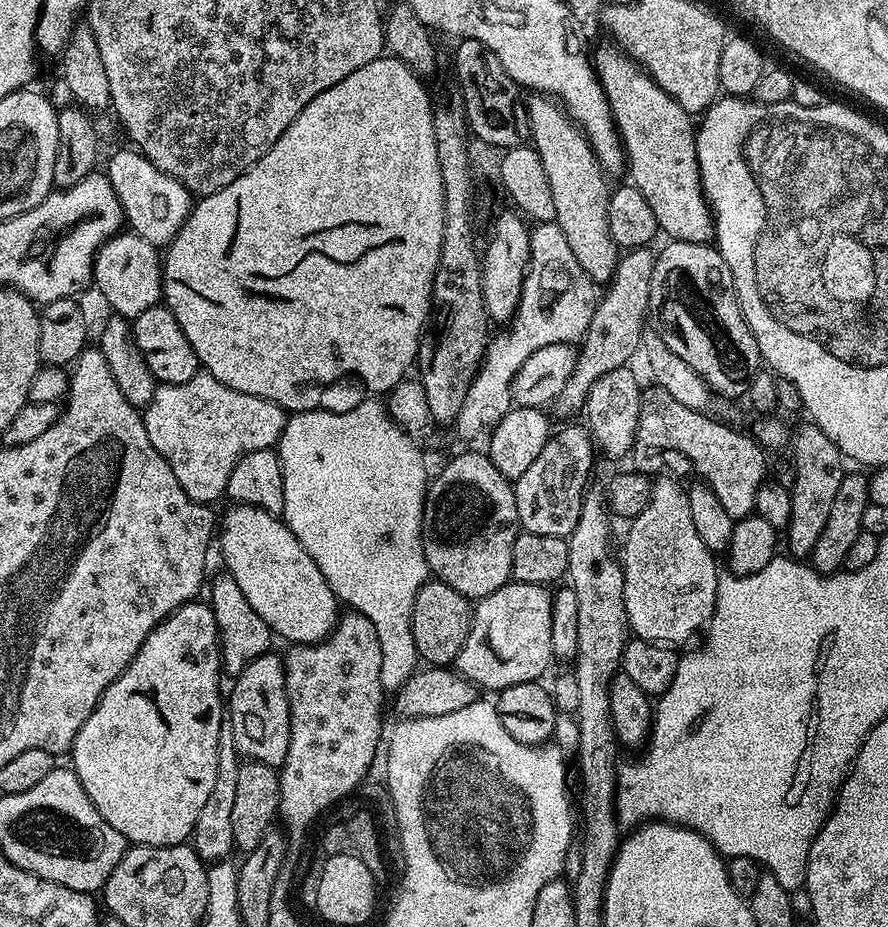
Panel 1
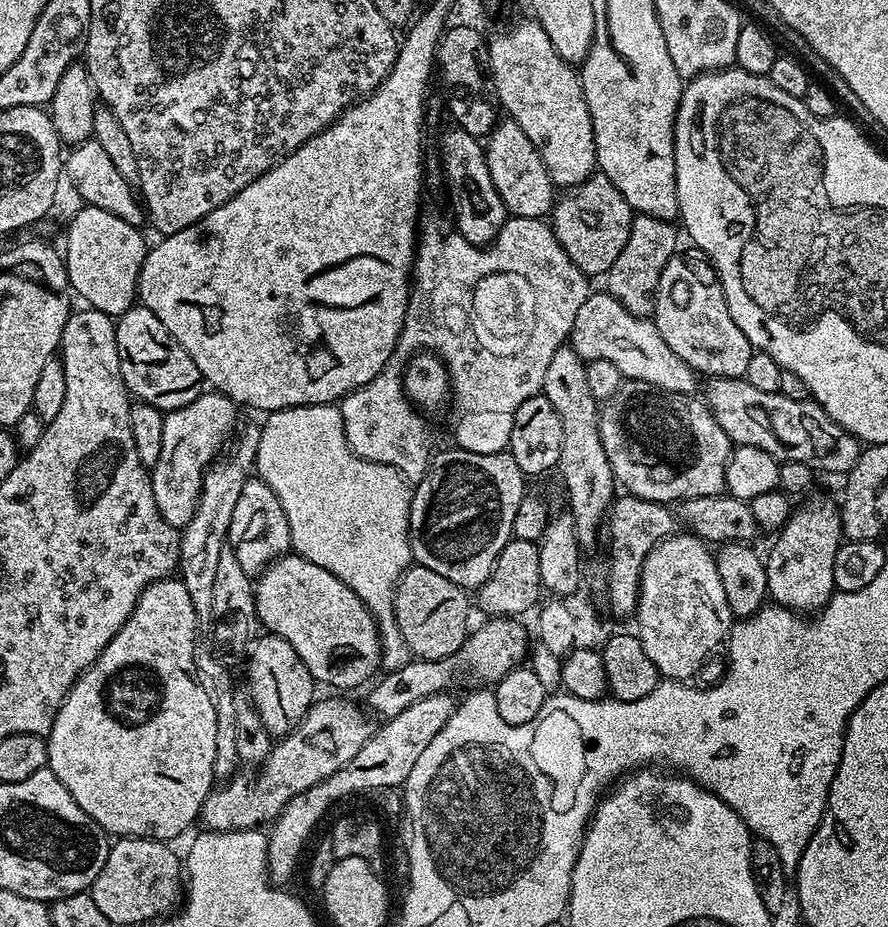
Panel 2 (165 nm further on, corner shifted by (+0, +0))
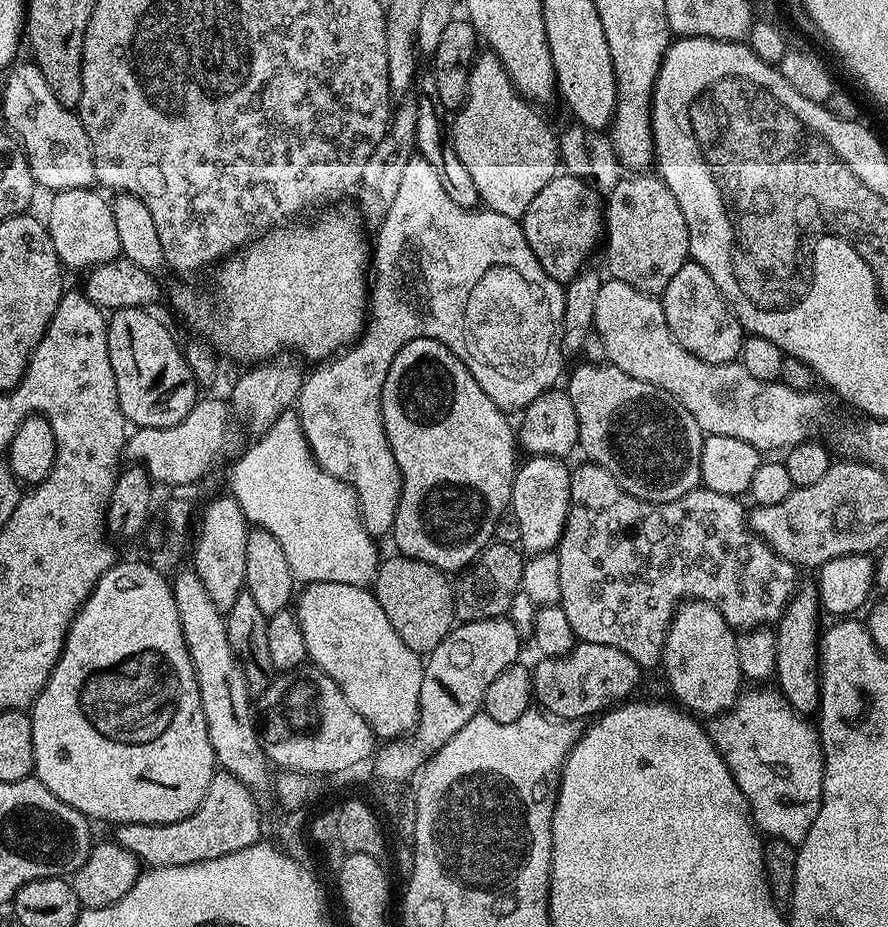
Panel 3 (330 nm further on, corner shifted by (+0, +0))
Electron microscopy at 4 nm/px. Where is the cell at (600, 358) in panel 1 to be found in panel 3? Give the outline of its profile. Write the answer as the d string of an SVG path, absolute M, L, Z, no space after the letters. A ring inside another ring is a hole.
M645 170L643 172L632 172L631 174L624 174L628 176L624 176L620 181L617 182L616 185L613 186L612 189L608 192L608 200L606 196L606 203L602 208L602 215L604 218L604 230L606 233L606 244L608 240L608 273L607 275L611 277L613 280L617 280L618 282L626 282L626 286L634 286L634 290L642 290L647 294L647 296L659 297L666 290L666 286L670 286L670 278L674 278L674 274L678 274L678 270L682 270L682 266L684 264L689 263L690 260L690 230L686 226L686 218L682 218L682 206L678 206L678 198L674 198L674 194L670 190L670 186L666 186L666 182L661 180L659 175L653 174L651 171Z

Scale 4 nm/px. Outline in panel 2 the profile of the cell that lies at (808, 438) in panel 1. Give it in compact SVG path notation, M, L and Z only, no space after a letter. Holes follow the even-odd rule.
M809 495L803 501L804 505L797 507L785 522L783 528L775 533L772 549L766 552L764 565L766 566L766 582L768 595L781 608L791 608L801 614L815 614L824 607L826 601L836 591L834 582L834 554L838 554L844 540L844 531L840 525L840 509L837 501L828 496Z

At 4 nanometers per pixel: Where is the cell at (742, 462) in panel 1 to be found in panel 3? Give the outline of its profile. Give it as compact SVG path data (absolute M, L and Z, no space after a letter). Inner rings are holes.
M612 363L580 365L569 371L566 391L574 402L574 414L578 414L579 451L585 452L591 463L602 466L613 478L623 486L632 496L639 500L648 500L651 504L674 502L682 498L682 494L690 494L701 487L700 463L702 462L702 446L705 433L694 422L694 414L686 410L666 390L657 384L642 382L622 370L618 370Z

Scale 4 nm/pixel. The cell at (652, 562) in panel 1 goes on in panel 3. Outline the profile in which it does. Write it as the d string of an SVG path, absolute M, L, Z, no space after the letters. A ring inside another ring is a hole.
M685 601L677 609L668 628L660 664L677 697L674 698L687 711L714 718L739 700L744 679L738 663L736 637L735 629L729 627L721 612L704 601Z

